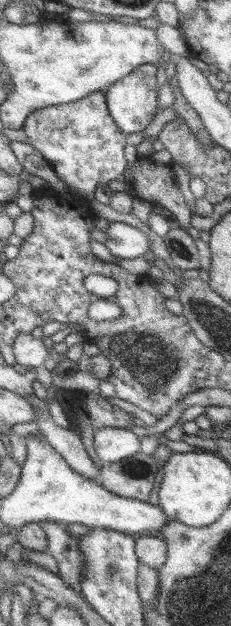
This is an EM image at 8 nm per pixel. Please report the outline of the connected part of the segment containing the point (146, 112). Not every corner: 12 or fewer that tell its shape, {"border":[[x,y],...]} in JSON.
{"border":[[144,64],[105,92],[124,133],[158,109],[157,66]]}

